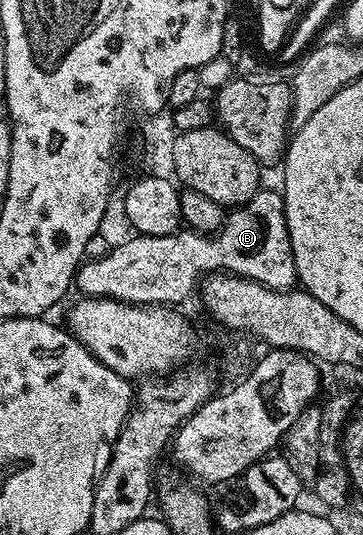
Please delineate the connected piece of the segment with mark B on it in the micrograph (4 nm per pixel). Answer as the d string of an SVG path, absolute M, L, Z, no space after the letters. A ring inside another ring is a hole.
M261 188L246 204L233 208L213 236L189 229L179 229L167 236L134 235L124 245L111 248L107 255L83 262L77 269L76 287L83 296L114 298L132 305L178 305L191 293L193 296L200 278L215 272L250 278L274 290L290 289L297 284L293 244L285 221L284 196L279 190Z

